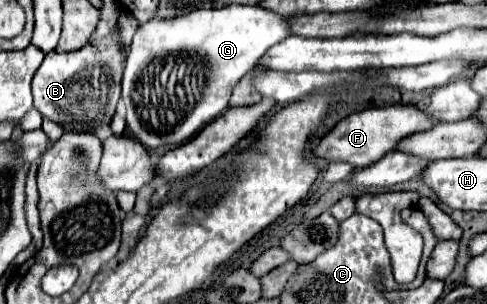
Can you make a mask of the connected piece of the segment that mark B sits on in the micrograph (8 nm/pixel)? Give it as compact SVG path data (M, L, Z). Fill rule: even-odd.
M115 33L107 35L107 39L97 39L75 53L45 57L45 63L33 77L35 107L65 129L93 131L109 123L115 113L115 105L121 97L123 63L125 51Z

